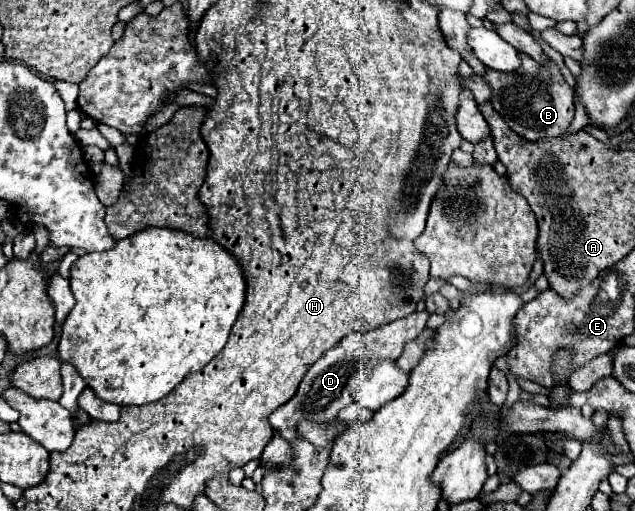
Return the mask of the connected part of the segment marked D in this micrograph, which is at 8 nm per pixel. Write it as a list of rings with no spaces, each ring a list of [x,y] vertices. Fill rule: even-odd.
[[[412,312],[406,318],[398,318],[394,322],[388,322],[386,326],[374,328],[370,332],[356,332],[350,334],[346,338],[340,340],[338,346],[334,346],[332,350],[328,350],[320,360],[316,360],[310,370],[306,372],[304,380],[300,382],[298,392],[294,394],[292,400],[288,400],[284,406],[280,406],[280,410],[276,410],[270,416],[270,424],[282,434],[284,440],[292,440],[296,436],[296,424],[302,420],[312,420],[312,422],[326,422],[336,418],[336,414],[348,406],[354,400],[354,374],[370,362],[376,364],[380,360],[396,360],[402,354],[402,348],[406,342],[418,338],[418,334],[426,328],[426,320],[428,320],[428,312]]]

